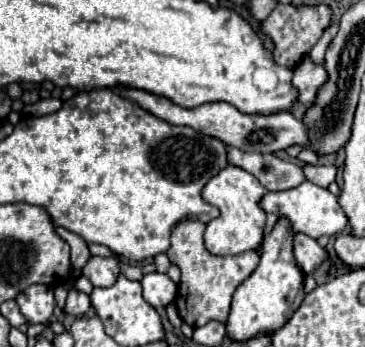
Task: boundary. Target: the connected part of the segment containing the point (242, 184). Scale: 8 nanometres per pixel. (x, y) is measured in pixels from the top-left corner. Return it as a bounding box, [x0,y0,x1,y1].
[202,164,266,254]

